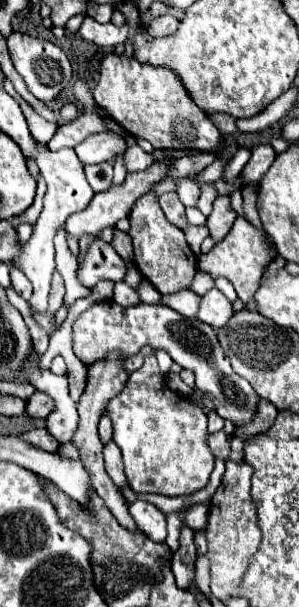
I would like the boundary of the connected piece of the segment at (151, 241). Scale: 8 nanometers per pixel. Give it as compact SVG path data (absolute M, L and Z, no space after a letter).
M154 193L142 195L136 199L132 211L130 211L130 237L134 245L134 263L140 269L140 273L162 293L162 295L172 295L176 291L188 289L194 275L196 275L196 255L188 247L182 229L172 225Z

